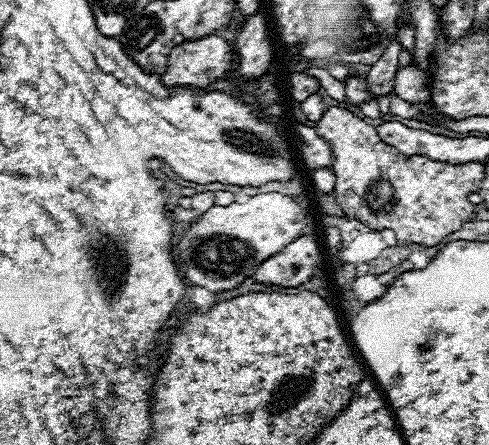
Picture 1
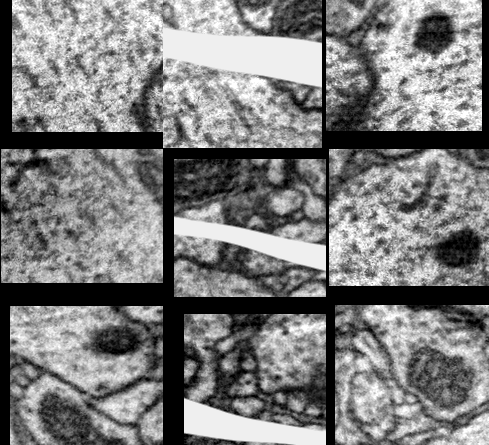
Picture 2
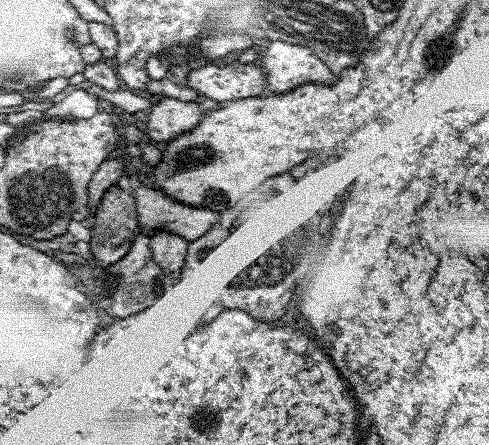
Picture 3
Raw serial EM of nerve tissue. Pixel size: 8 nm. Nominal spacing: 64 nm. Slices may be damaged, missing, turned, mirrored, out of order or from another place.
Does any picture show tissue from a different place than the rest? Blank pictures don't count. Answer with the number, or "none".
none

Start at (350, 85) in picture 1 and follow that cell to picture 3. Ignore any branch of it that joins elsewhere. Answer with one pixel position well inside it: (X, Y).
(102, 37)

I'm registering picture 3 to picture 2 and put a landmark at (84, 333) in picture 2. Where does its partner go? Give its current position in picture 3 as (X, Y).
(237, 143)

